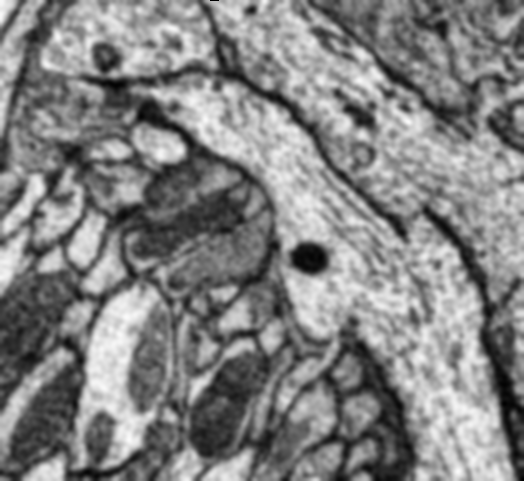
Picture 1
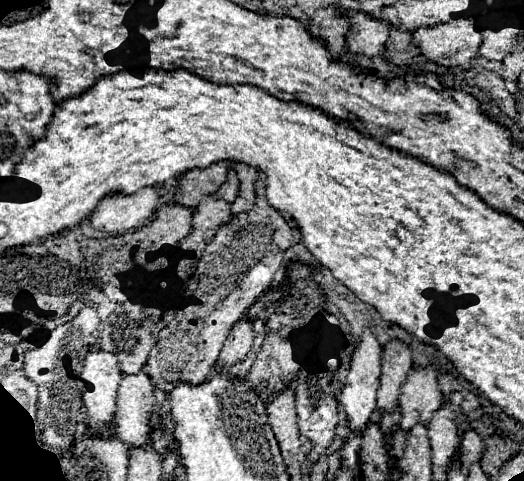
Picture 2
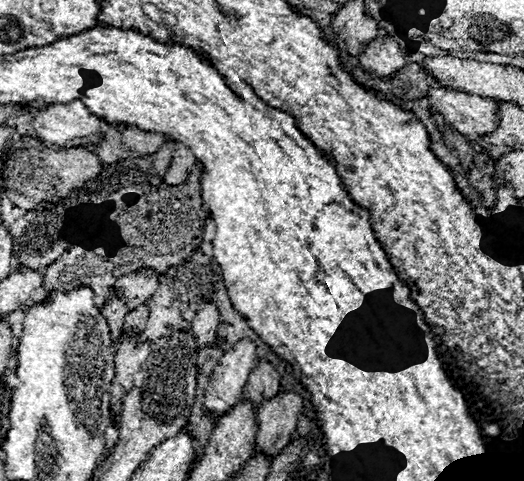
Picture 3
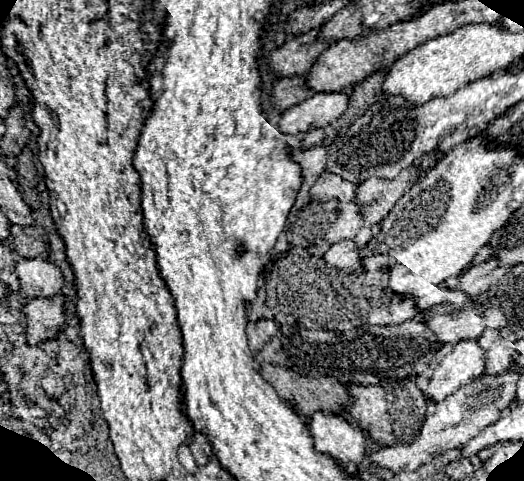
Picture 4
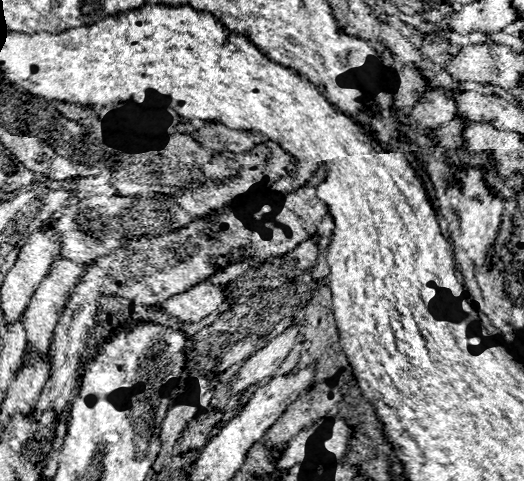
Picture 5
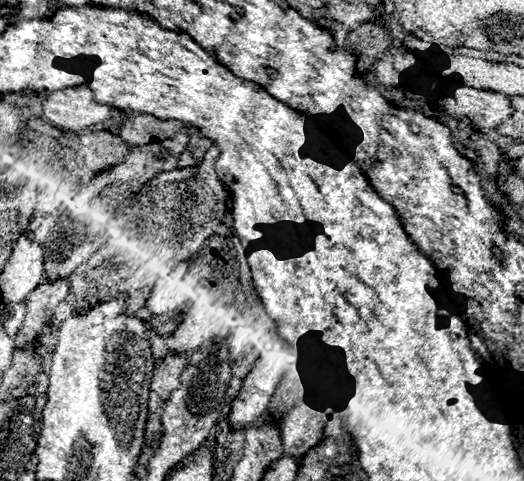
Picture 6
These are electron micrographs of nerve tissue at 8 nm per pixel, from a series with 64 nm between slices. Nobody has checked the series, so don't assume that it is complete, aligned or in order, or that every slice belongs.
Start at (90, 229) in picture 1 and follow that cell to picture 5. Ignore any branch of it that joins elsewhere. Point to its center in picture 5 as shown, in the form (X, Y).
(36, 256)

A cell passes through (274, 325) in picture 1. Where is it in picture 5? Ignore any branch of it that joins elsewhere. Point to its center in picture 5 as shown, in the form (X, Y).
(265, 362)

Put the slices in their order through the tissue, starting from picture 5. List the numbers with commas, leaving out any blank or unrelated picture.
5, 2, 6, 3, 4, 1

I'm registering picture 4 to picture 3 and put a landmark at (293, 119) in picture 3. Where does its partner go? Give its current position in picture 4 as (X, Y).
(158, 270)

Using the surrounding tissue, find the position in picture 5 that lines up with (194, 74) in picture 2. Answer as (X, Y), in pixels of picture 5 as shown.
(257, 44)

